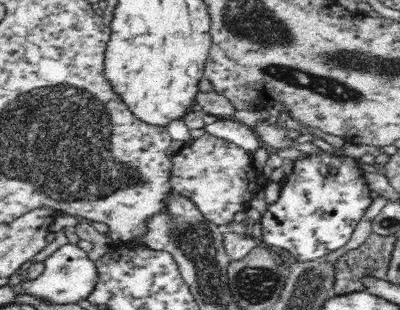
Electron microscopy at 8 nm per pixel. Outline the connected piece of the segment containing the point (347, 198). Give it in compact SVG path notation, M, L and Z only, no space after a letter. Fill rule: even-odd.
M308 156L297 159L292 174L284 177L279 199L268 204L260 220L263 243L285 249L295 261L305 263L323 258L331 251L343 247L369 205L370 189L362 181L362 173L353 166L358 159ZM329 169L337 169L336 176Z

